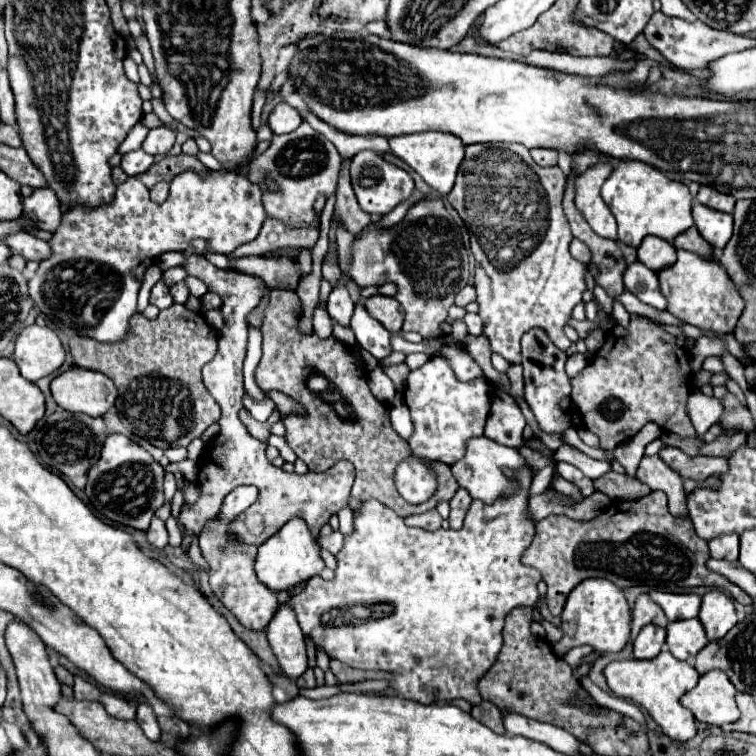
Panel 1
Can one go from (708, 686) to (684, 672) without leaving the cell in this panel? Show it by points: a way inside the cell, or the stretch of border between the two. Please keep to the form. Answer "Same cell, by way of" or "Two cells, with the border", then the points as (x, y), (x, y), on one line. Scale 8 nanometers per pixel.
Two cells, with the border (697, 723), (694, 714), (680, 704), (680, 698), (698, 684), (701, 675)

